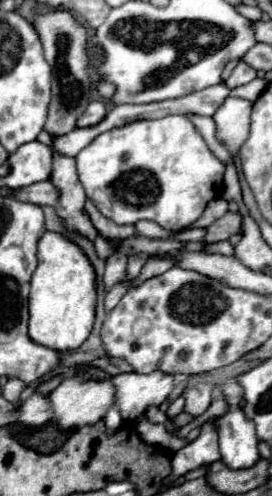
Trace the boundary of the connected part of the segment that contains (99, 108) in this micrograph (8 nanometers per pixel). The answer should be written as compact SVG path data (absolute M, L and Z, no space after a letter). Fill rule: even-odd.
M91 101L83 117L79 119L79 127L93 127L107 115L107 107L103 101Z

